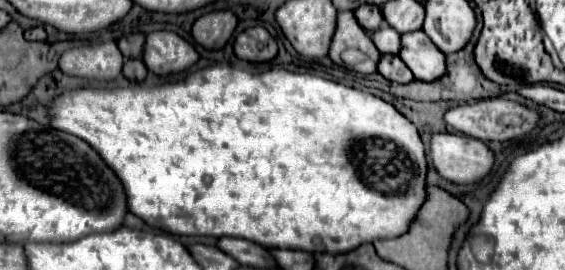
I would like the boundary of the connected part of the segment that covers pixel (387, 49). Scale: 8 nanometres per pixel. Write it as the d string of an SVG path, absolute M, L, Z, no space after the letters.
M383 21L383 27L379 27L379 31L375 31L375 35L369 35L369 37L381 53L393 53L393 55L399 53L401 35L393 27L389 27L385 21Z

